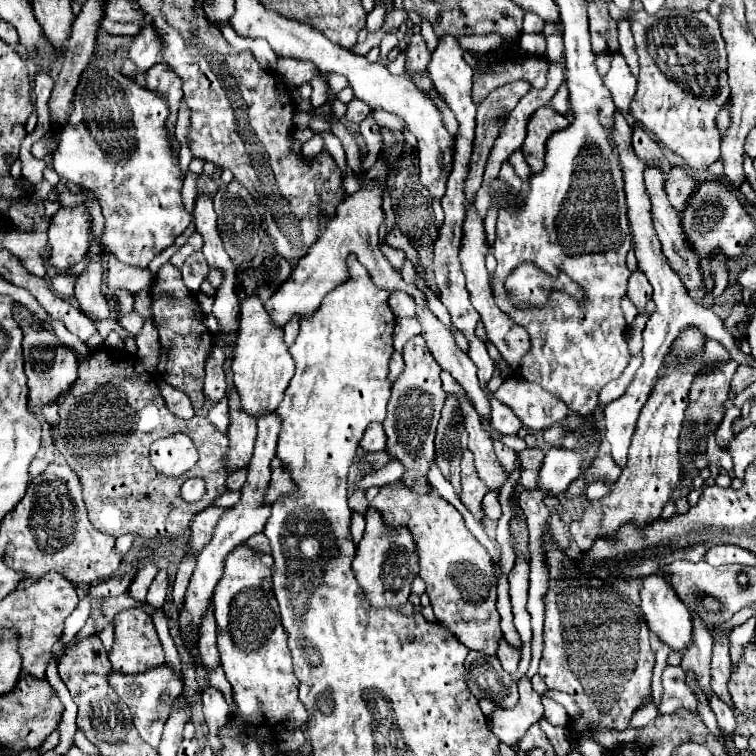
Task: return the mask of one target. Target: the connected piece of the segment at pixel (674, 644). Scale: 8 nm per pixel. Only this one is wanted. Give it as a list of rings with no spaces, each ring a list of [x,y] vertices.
[[[654,572],[650,576],[644,578],[644,588],[640,590],[640,598],[642,598],[642,612],[646,616],[648,628],[666,644],[670,646],[674,652],[684,652],[688,650],[688,646],[692,644],[692,614],[690,610],[678,600],[676,592],[672,590],[672,586],[666,582],[664,572]]]

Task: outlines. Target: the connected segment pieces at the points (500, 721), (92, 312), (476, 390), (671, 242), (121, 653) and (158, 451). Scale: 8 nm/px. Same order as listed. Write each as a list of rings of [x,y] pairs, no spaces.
[[[526,674],[520,678],[518,690],[520,690],[520,702],[514,708],[510,710],[494,708],[488,716],[490,730],[498,738],[502,738],[504,744],[518,744],[520,738],[526,734],[526,730],[544,716],[542,698],[540,694],[534,692]]]
[[[90,236],[90,258],[92,262],[88,264],[88,268],[78,276],[75,282],[74,292],[75,298],[80,304],[80,310],[90,318],[90,320],[106,320],[110,316],[110,308],[108,308],[108,300],[106,296],[102,296],[102,266],[100,266],[100,246],[94,242],[94,238]]]
[[[416,310],[416,314],[418,314],[418,320],[420,320],[420,324],[422,324],[422,334],[424,334],[424,338],[426,338],[428,346],[430,346],[430,352],[434,354],[436,362],[442,366],[442,370],[450,372],[450,374],[460,382],[460,386],[466,390],[466,394],[472,398],[474,408],[476,408],[476,412],[480,414],[482,430],[486,430],[486,432],[490,434],[490,432],[494,430],[494,426],[492,426],[492,422],[490,422],[490,400],[488,400],[488,396],[484,394],[484,390],[480,388],[480,380],[478,380],[478,376],[476,376],[476,366],[474,366],[474,362],[470,360],[468,354],[464,354],[464,352],[454,344],[454,338],[452,338],[448,326],[444,326],[430,310]]]
[[[646,164],[646,170],[644,170],[644,178],[646,178],[646,192],[650,194],[650,202],[654,206],[654,228],[658,232],[658,240],[662,242],[662,250],[664,250],[664,256],[668,258],[670,266],[674,268],[674,272],[680,276],[682,284],[688,288],[688,294],[696,300],[700,300],[704,296],[704,284],[702,284],[702,272],[698,268],[698,256],[690,250],[688,242],[684,240],[684,234],[682,234],[682,228],[680,228],[680,216],[678,212],[670,206],[668,198],[666,198],[666,190],[664,190],[664,172],[658,164]]]
[[[128,608],[114,616],[114,646],[112,646],[112,670],[122,674],[140,674],[164,662],[164,650],[156,636],[152,618],[140,608]]]
[[[178,433],[154,441],[150,447],[150,460],[152,460],[154,468],[156,468],[156,462],[164,464],[164,474],[166,474],[166,476],[180,476],[180,474],[188,472],[188,470],[196,464],[198,452],[188,436]]]

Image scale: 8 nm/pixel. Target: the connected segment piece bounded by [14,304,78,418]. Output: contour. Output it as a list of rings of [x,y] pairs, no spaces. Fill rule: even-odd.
[[[16,304],[14,306],[14,320],[20,324],[22,332],[24,332],[24,368],[26,368],[26,376],[28,376],[28,406],[30,412],[38,418],[42,418],[42,406],[46,404],[54,404],[60,402],[60,396],[64,396],[70,386],[74,384],[74,380],[78,378],[78,354],[70,348],[66,348],[54,332],[50,330],[36,330],[34,328],[34,318],[32,314],[22,306]]]

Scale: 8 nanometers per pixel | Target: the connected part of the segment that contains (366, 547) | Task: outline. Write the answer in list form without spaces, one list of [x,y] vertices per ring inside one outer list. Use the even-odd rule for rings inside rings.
[[[368,506],[366,516],[366,532],[356,546],[356,558],[352,562],[358,584],[362,586],[366,600],[374,608],[394,608],[400,610],[410,596],[410,584],[418,576],[418,558],[414,554],[414,542],[406,528],[388,530],[382,522],[378,510]]]

